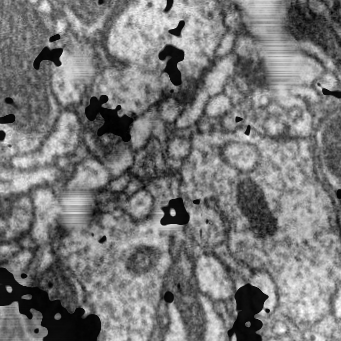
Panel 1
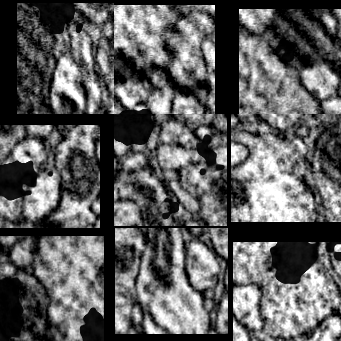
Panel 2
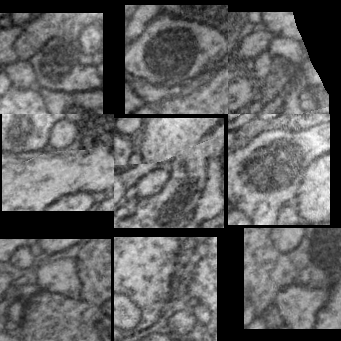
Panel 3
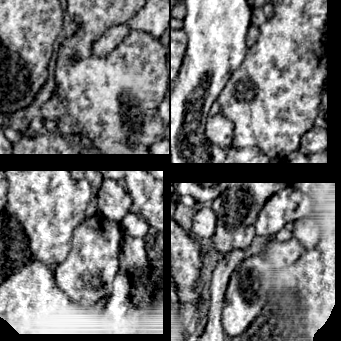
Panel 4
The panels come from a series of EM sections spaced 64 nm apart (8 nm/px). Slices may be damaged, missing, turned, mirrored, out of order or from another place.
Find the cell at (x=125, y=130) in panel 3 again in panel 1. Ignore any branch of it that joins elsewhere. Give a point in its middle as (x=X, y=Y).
(x=141, y=131)

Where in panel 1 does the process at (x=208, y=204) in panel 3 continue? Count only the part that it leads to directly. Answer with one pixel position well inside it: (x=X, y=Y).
(x=218, y=107)

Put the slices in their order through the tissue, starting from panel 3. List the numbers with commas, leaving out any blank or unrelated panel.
3, 4, 2, 1

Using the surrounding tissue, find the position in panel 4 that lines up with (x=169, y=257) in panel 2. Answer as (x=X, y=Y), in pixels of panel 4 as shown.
(x=198, y=71)

